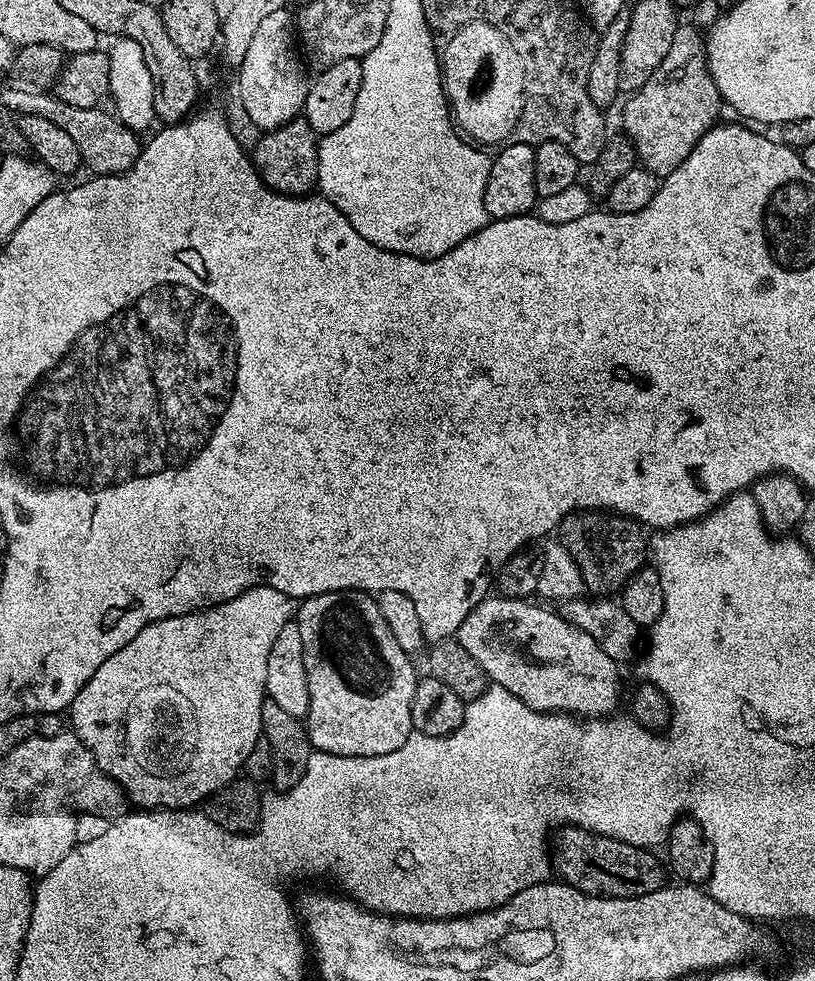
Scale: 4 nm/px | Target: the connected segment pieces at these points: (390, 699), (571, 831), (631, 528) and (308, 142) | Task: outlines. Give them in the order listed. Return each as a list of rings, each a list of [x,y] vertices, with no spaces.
[[[353,590],[350,592],[327,592],[317,596],[307,597],[304,604],[295,609],[294,622],[298,626],[298,631],[302,634],[302,654],[306,662],[306,682],[308,683],[308,693],[310,694],[310,706],[306,717],[306,731],[308,733],[311,747],[318,752],[326,754],[338,754],[339,756],[377,756],[378,754],[390,754],[398,750],[406,742],[406,738],[413,735],[414,729],[410,710],[414,702],[414,690],[418,679],[418,671],[412,665],[413,657],[394,639],[394,634],[390,634],[390,626],[386,626],[386,618],[382,618],[382,610],[378,610],[375,599],[367,592]]]
[[[565,826],[555,833],[550,859],[555,875],[570,887],[585,892],[587,896],[616,896],[619,900],[627,900],[630,896],[654,894],[665,887],[666,868],[664,864],[660,865],[654,853],[647,848],[636,848],[633,844],[615,840],[612,836],[599,836],[585,828]]]
[[[604,514],[599,518],[600,528],[594,529],[589,536],[563,537],[562,542],[568,547],[568,553],[572,555],[582,574],[585,589],[597,597],[604,598],[609,594],[619,593],[626,581],[639,568],[645,567],[646,536],[644,540],[645,533],[641,525],[629,517]]]
[[[297,118],[286,122],[282,126],[265,131],[264,136],[256,144],[256,149],[251,149],[250,155],[253,164],[256,165],[256,173],[260,175],[266,187],[274,192],[279,192],[282,196],[306,196],[317,187],[318,178],[318,150],[320,145],[316,131],[310,127],[307,120]]]

